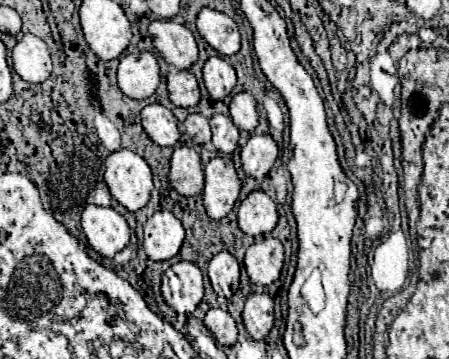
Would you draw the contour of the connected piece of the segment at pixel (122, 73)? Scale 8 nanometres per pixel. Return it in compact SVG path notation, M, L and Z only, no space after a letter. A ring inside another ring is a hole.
M152 52L126 54L118 66L118 86L130 98L150 98L160 84L160 66Z

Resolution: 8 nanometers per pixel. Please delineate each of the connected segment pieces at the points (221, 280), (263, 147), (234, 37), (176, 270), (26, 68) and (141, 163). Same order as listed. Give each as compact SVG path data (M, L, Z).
M228 250L218 252L216 256L212 256L212 260L208 264L208 278L218 296L232 298L232 294L238 290L238 282L240 282L238 260Z
M252 134L240 152L242 168L248 176L262 180L278 158L278 144L270 134Z
M202 8L196 20L200 36L220 54L232 56L240 50L238 24L224 12Z
M178 262L162 276L162 296L178 314L194 312L204 296L202 270L192 262Z
M22 34L22 38L18 38L18 44L12 50L12 60L16 74L32 84L42 84L52 72L48 46L34 34Z
M118 150L108 156L104 180L118 204L130 212L144 208L154 188L150 166L132 150Z

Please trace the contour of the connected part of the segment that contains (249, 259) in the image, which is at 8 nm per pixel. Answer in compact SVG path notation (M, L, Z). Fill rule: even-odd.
M266 236L260 242L254 242L244 256L244 266L254 284L270 286L278 280L284 266L284 246L280 240Z

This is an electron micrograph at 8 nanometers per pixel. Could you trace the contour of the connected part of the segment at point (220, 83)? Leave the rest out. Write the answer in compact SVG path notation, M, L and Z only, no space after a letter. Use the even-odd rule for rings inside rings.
M210 56L204 64L204 84L212 98L226 98L236 86L236 72L222 56Z

